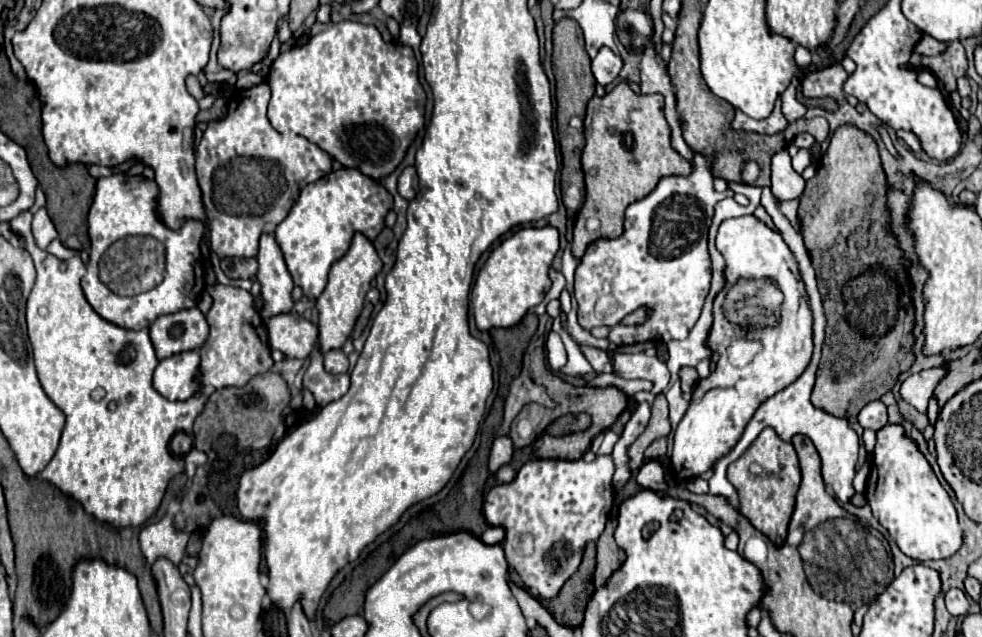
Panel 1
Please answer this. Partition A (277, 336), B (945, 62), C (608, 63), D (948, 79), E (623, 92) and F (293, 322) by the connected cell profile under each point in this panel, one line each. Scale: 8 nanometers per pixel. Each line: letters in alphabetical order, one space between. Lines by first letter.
A F
B D
C
E

